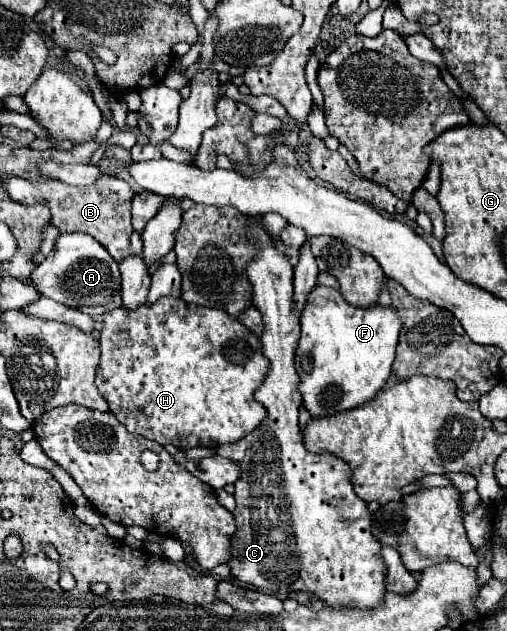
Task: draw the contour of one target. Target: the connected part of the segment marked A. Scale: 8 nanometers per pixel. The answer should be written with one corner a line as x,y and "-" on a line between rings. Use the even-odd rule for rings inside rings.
63,233
45,261
33,269
31,281
45,297
75,307
91,317
101,317
121,307
119,263
91,235

